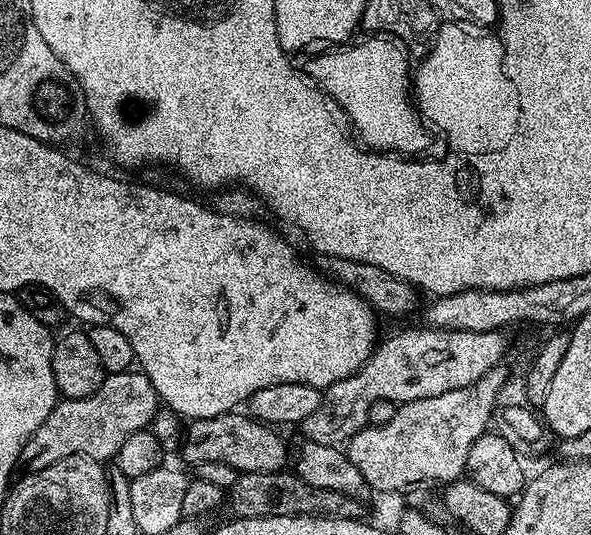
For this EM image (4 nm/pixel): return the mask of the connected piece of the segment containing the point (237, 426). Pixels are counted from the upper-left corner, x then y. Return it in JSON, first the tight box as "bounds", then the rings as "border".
{"bounds":[180,413,289,474],"border":[[[223,413],[215,418],[192,421],[180,437],[181,456],[190,466],[203,462],[227,462],[235,466],[238,474],[243,472],[279,472],[289,460],[289,448],[281,441],[280,431],[268,424],[241,413]]]}

